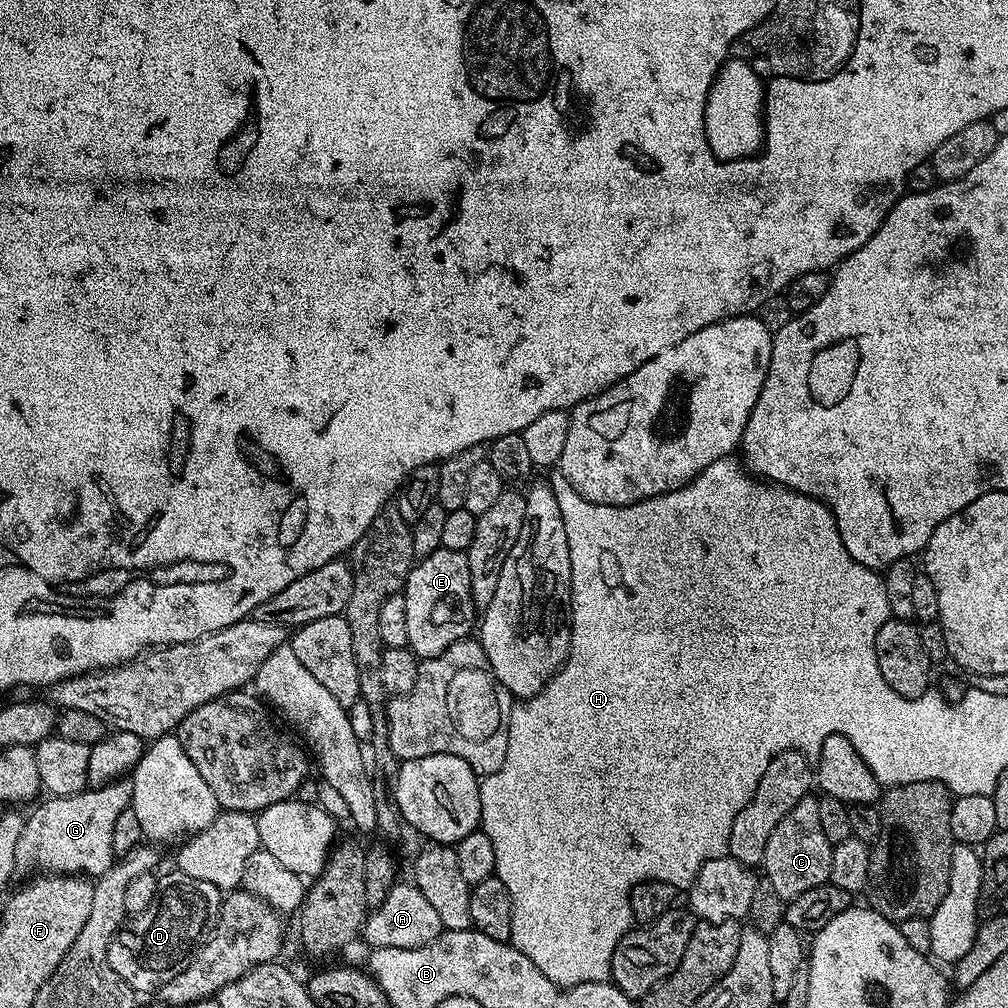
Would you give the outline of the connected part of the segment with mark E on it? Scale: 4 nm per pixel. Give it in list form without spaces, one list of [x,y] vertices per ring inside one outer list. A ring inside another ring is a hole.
[[[441,547],[428,556],[419,557],[408,571],[402,594],[406,598],[408,647],[420,660],[442,654],[454,646],[454,642],[465,639],[477,623],[478,609],[470,594],[470,562],[463,552]]]

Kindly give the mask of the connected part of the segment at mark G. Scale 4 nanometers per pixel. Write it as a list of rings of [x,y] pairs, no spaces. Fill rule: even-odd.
[[[121,778],[106,785],[105,788],[88,788],[73,796],[53,796],[45,801],[45,804],[37,803],[35,805],[37,808],[32,813],[27,813],[24,829],[14,850],[16,872],[22,874],[22,872],[35,873],[37,870],[43,870],[48,874],[87,874],[92,878],[103,874],[114,863],[112,851],[114,821],[132,802],[131,779]]]

